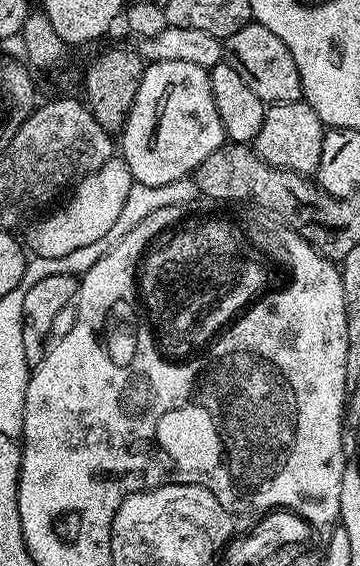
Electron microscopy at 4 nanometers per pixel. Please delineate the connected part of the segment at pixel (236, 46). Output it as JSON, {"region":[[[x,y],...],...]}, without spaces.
{"region":[[[253,22],[242,26],[238,34],[230,34],[222,43],[223,63],[230,65],[237,72],[238,78],[242,78],[242,82],[246,82],[246,86],[250,86],[250,90],[254,90],[254,94],[258,94],[265,105],[294,102],[303,97],[298,66],[294,66],[294,58],[290,58],[290,50],[286,50],[286,42],[282,42],[278,34],[273,34],[266,30],[266,26]]]}

